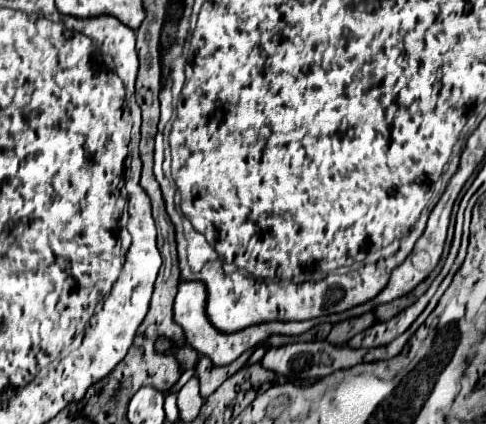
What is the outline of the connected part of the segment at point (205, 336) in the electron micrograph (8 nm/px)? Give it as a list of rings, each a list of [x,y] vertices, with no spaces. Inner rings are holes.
[[[181,282],[177,298],[175,298],[175,320],[177,320],[177,324],[183,326],[189,346],[193,350],[197,350],[199,354],[209,356],[215,366],[225,366],[225,364],[233,362],[245,350],[255,348],[257,344],[265,342],[273,334],[291,334],[293,336],[293,334],[303,334],[303,332],[307,332],[309,328],[313,328],[313,326],[317,326],[321,322],[339,322],[339,320],[343,320],[343,316],[321,316],[321,318],[315,318],[315,320],[309,320],[309,322],[263,322],[263,324],[239,330],[235,334],[223,334],[217,328],[213,328],[211,322],[205,316],[205,300],[207,300],[205,296],[207,296],[207,292],[205,292],[203,284],[199,284],[199,282]]]

